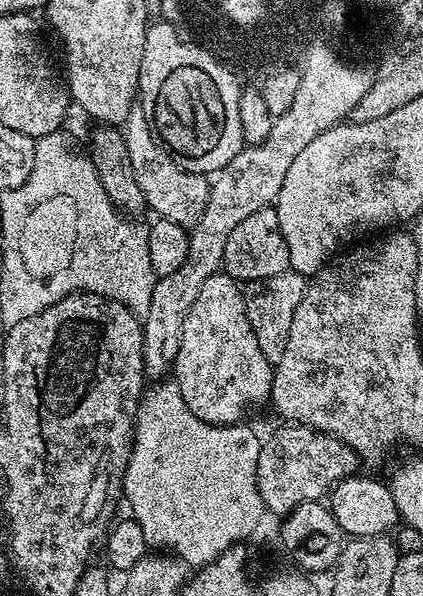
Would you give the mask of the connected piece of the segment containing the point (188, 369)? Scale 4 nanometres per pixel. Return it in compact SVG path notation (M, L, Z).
M219 272L204 284L192 312L188 314L188 320L184 322L180 352L172 368L173 381L177 382L180 396L184 396L184 404L188 404L192 416L213 426L237 426L253 406L269 399L274 366L264 356L264 352L260 352L260 344L256 344L256 332L252 332L252 324L248 324L246 294L237 278Z

